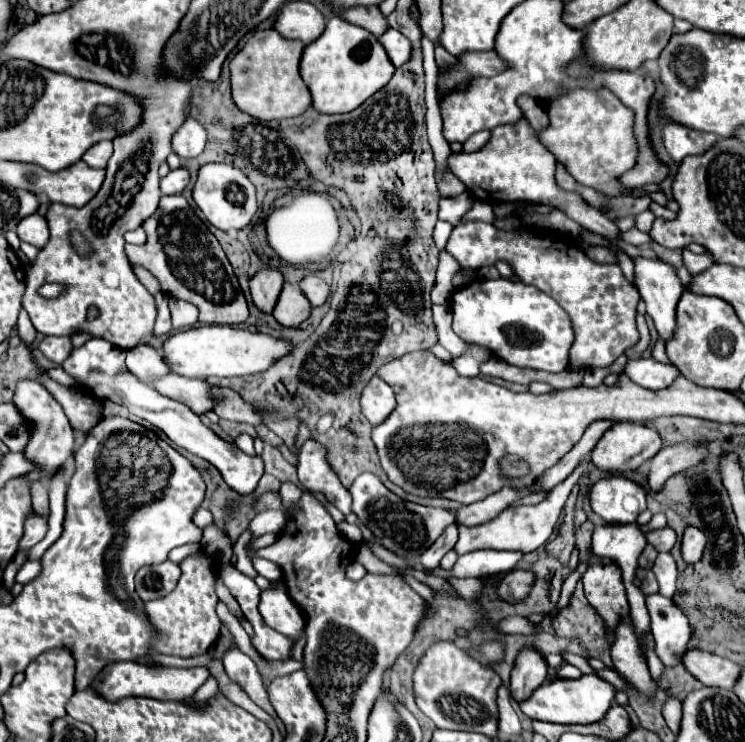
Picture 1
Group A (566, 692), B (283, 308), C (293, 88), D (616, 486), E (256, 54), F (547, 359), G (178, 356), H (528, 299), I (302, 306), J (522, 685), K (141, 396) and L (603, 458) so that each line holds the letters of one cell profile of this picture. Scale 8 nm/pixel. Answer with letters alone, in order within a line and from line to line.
A
B I
C E
D
F H
G
J
K
L

